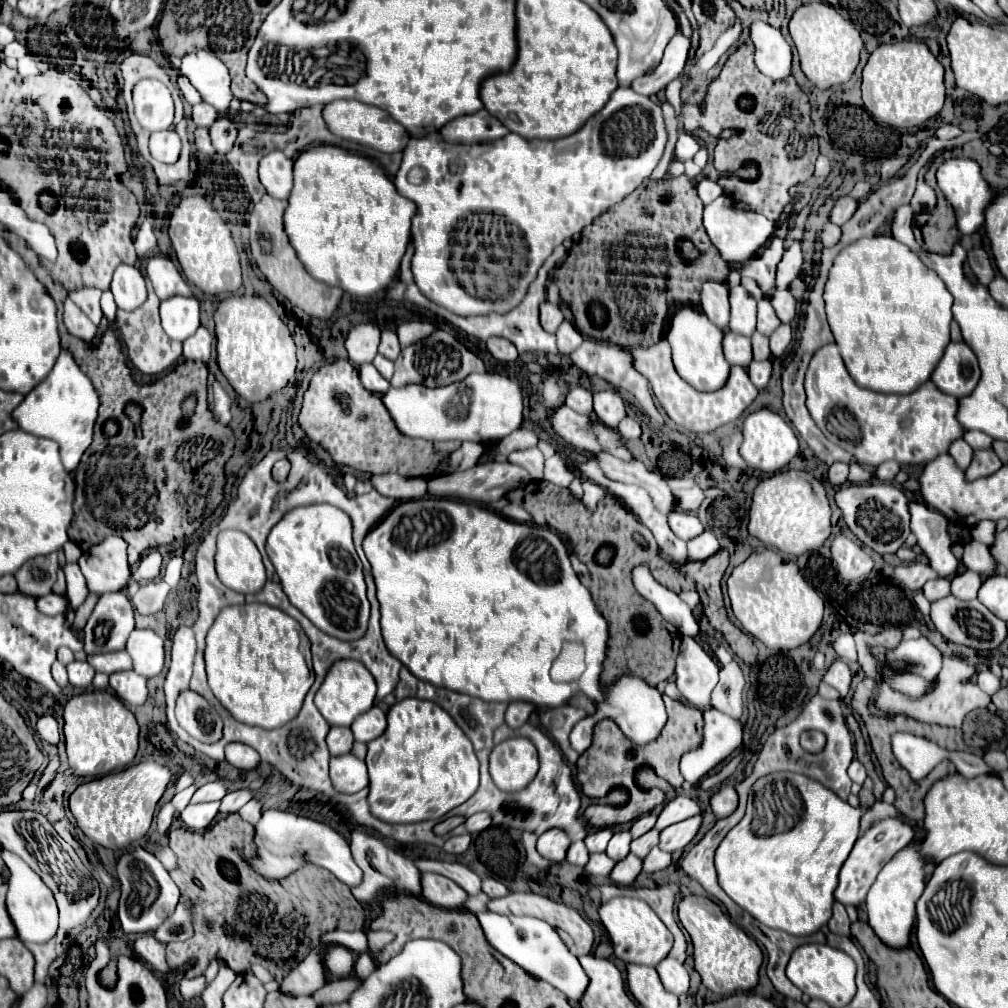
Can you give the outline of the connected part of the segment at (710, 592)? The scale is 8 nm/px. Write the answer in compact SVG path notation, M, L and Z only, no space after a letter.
M720 550L704 562L686 562L684 566L680 566L680 570L694 580L704 610L726 610L720 590L720 580L724 576L726 566L728 550Z

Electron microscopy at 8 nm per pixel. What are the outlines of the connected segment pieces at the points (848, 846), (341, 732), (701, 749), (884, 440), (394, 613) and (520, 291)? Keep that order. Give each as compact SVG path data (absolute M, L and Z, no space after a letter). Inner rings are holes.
M776 772L776 774L768 774L762 776L760 780L756 780L750 788L748 794L748 804L746 804L746 814L744 818L726 834L726 838L720 842L720 846L716 848L716 870L720 874L720 888L746 912L750 912L756 920L760 920L762 924L776 928L776 930L784 930L788 934L794 936L806 936L812 934L816 930L820 930L824 924L828 924L830 916L832 916L832 904L834 904L834 890L838 886L838 872L844 864L844 860L848 858L858 834L860 834L860 818L865 810L862 807L852 807L848 802L840 800L836 792L832 792L830 788L822 786L820 782L804 776L804 774L794 774L794 772Z
M332 726L328 736L326 736L326 744L328 744L332 756L348 754L352 750L352 744L354 744L352 730L344 728L344 726Z
M706 710L700 746L680 758L680 772L684 780L698 784L702 776L728 758L738 746L742 746L742 724L718 710Z
M828 344L810 360L804 378L806 408L822 430L822 434L836 446L850 452L862 466L880 466L882 462L896 460L900 464L930 462L938 454L948 452L950 444L962 438L964 430L956 422L956 398L940 394L932 382L924 382L912 394L880 394L856 386L848 376L836 344ZM904 420L912 420L908 430L902 430Z
M420 498L420 500L408 500L408 502L396 504L390 510L390 514L366 534L364 552L366 552L366 558L372 566L372 576L374 576L374 584L376 584L376 598L380 602L380 614L382 614L382 618L380 618L382 636L384 636L386 648L392 656L396 656L420 680L426 680L434 686L444 686L444 688L450 688L450 690L456 690L456 692L462 692L468 696L476 696L476 698L482 698L486 702L516 702L516 700L526 702L528 700L536 706L550 706L550 708L566 704L576 694L576 690L584 690L592 698L592 702L596 704L596 712L592 716L586 716L584 722L576 724L574 738L570 738L572 748L580 754L584 750L588 750L588 746L592 744L592 728L604 718L612 718L620 726L620 730L636 744L648 744L648 742L652 742L652 738L656 738L656 734L660 734L660 730L666 722L666 710L664 710L662 696L658 694L656 688L644 684L644 680L640 680L636 676L620 678L614 684L614 688L608 688L608 690L600 688L598 678L602 672L602 660L604 660L604 652L606 652L608 624L602 618L602 614L596 610L596 606L590 598L590 592L582 586L576 572L572 570L568 550L556 532L542 528L542 526L528 526L528 524L506 520L506 518L502 518L502 516L498 516L486 508L480 508L476 504L448 500L448 498ZM586 668L588 668L588 676L582 676Z
M618 88L600 112L596 112L578 132L566 138L526 140L510 132L492 144L482 144L482 154L478 158L472 158L470 154L460 152L458 146L444 142L438 132L424 138L412 138L404 148L404 158L394 178L394 186L398 194L416 204L416 218L412 218L412 242L416 248L412 256L412 274L418 290L434 304L460 316L510 312L522 302L530 282L536 278L538 268L558 244L562 244L566 238L572 238L576 232L582 232L586 224L634 192L644 182L644 178L652 174L660 154L664 152L664 144L666 130L660 104L652 102L648 96L636 94L630 88ZM412 168L422 168L426 172L424 182L414 184L408 180ZM482 208L486 208L486 214L504 214L504 222L508 222L508 226L516 226L516 234L520 234L520 238L524 238L524 246L528 246L528 266L524 266L524 274L506 274L506 290L498 298L494 298L494 294L490 298L470 296L458 286L450 270L450 232L462 218Z

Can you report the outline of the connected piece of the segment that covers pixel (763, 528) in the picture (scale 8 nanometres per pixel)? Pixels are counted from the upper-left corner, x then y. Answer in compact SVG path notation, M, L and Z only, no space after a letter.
M782 470L772 478L760 480L754 488L748 512L748 534L780 552L802 556L826 542L830 536L830 514L826 490L812 474L802 470Z

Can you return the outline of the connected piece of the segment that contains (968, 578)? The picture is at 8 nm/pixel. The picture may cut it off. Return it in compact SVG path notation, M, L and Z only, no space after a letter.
M960 572L952 578L952 596L960 598L960 600L974 600L978 596L978 590L982 586L982 578L976 572Z

